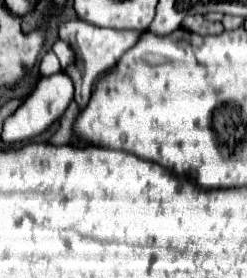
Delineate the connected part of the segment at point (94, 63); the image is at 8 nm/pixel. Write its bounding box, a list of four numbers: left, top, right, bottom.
[59,19,139,109]

